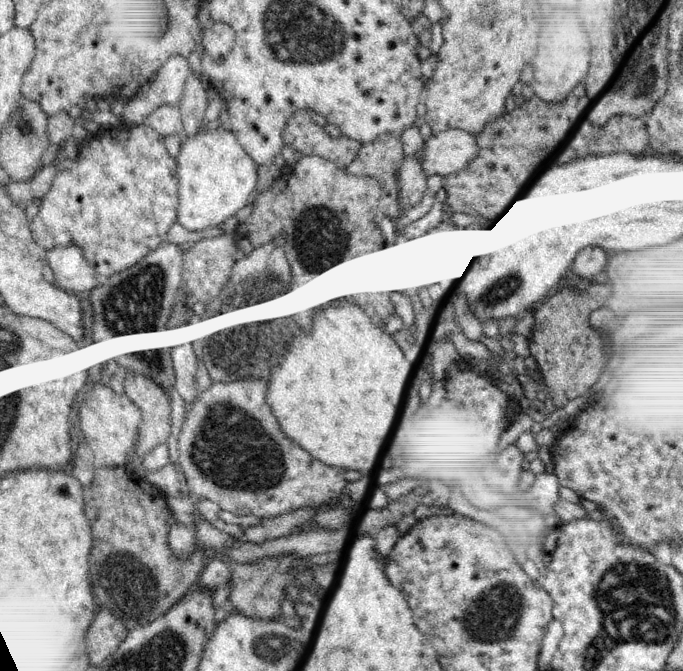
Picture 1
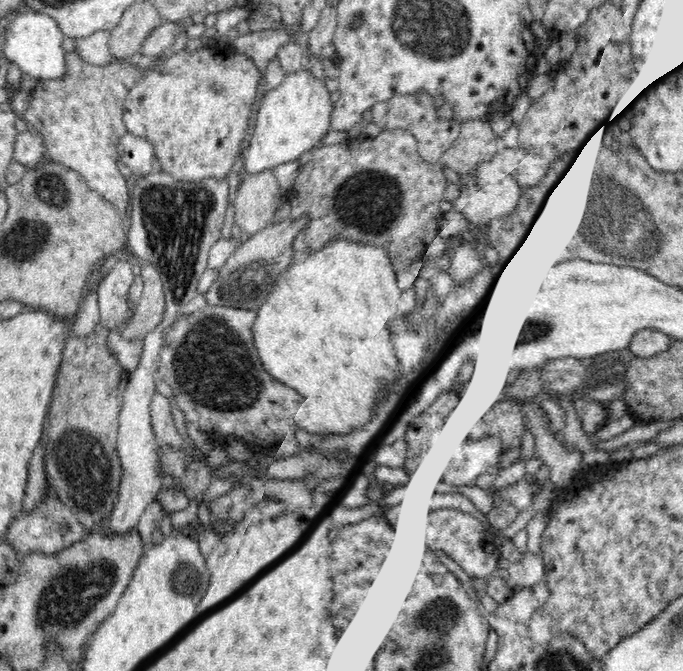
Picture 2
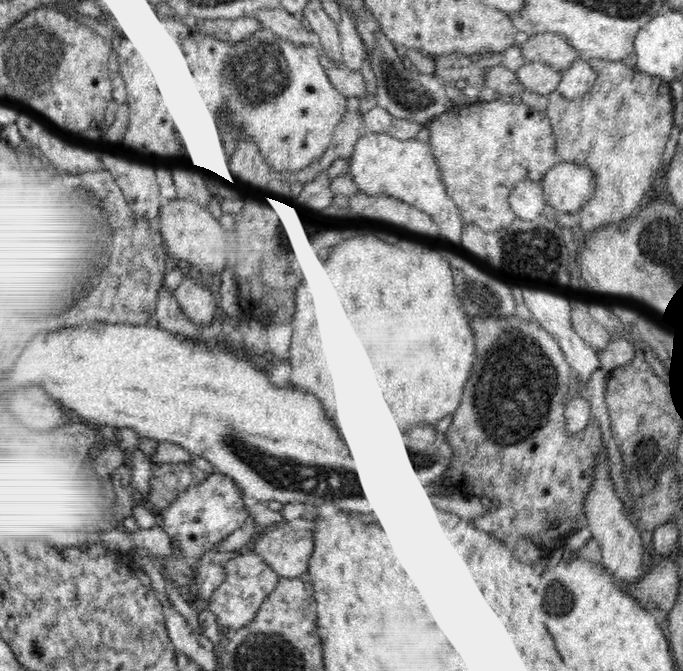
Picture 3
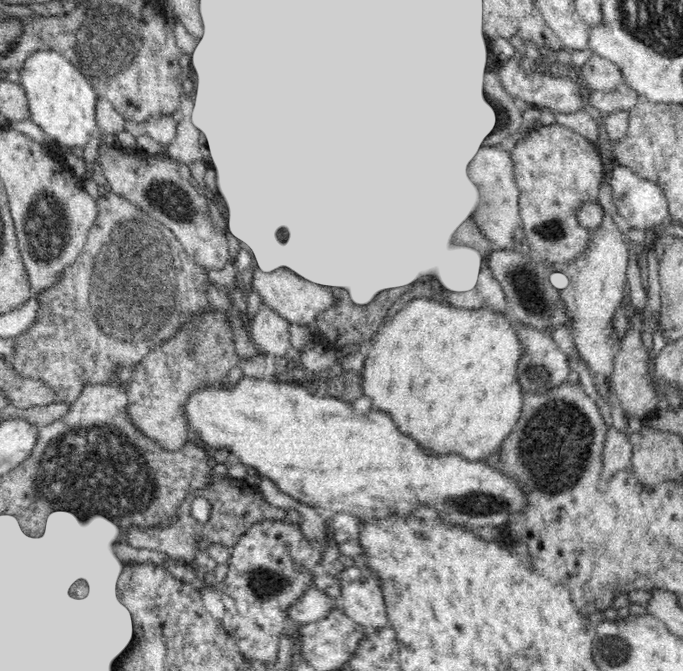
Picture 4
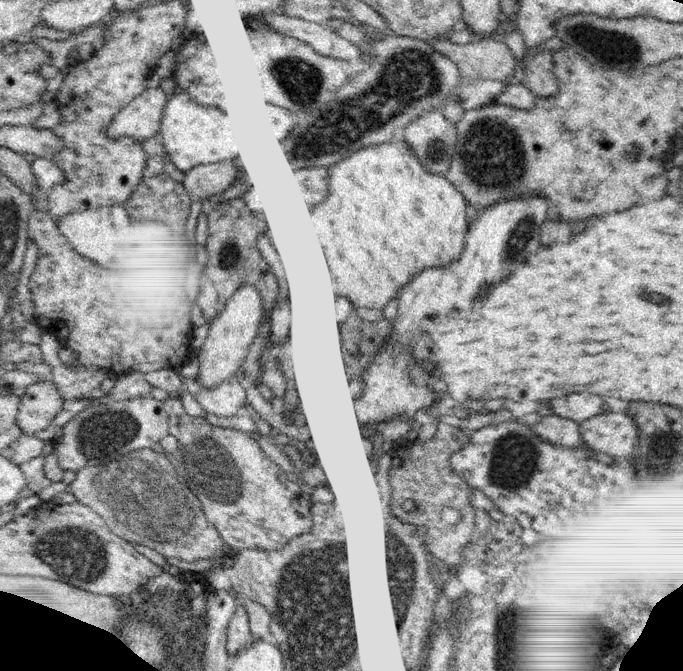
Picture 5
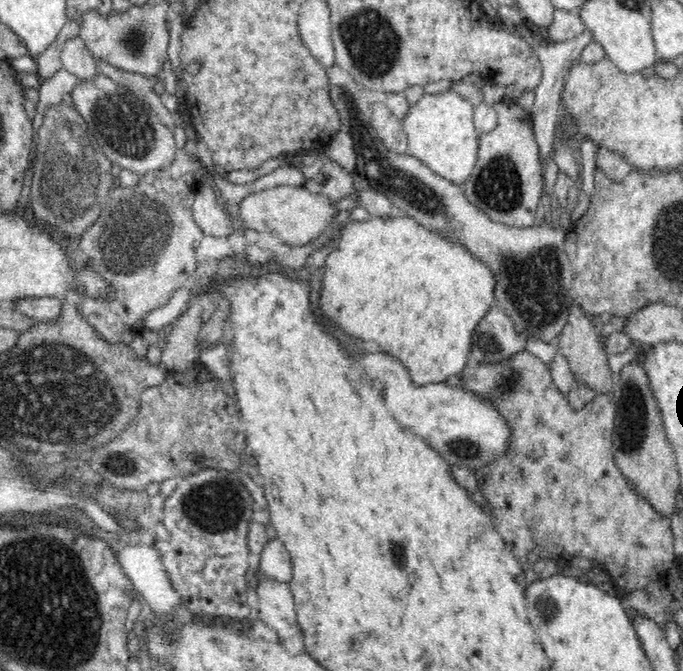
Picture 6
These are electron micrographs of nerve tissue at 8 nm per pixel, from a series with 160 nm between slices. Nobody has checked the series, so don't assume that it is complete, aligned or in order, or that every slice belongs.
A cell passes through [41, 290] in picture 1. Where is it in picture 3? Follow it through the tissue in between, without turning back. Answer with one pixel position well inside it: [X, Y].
[626, 124]

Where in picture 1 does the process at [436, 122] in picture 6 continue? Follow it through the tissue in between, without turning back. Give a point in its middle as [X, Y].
[214, 175]

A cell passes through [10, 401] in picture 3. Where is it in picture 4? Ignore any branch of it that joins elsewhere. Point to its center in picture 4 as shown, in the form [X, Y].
[159, 386]

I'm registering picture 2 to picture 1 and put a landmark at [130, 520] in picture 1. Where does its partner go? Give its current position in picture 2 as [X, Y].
[106, 399]

